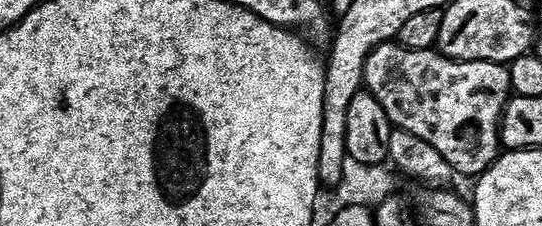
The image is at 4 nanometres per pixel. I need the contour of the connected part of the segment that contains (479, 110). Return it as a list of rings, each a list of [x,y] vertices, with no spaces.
[[[398,41],[377,45],[363,66],[363,87],[377,97],[392,128],[408,131],[433,145],[456,176],[477,177],[501,154],[499,121],[512,94],[506,66],[493,61],[461,61],[442,55],[438,49],[409,49]]]

